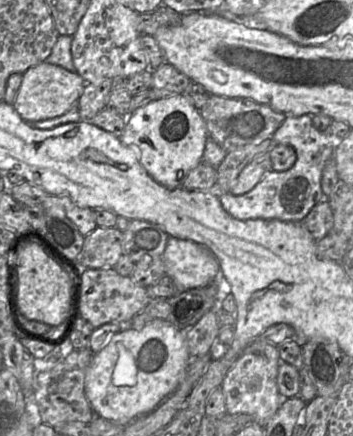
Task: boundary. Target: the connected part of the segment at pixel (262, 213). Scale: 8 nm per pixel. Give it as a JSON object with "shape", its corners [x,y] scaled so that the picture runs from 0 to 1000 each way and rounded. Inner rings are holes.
{"shape":[[[884,264],[810,266],[771,312],[773,330],[824,335],[839,349],[836,376],[816,390],[754,397],[705,440],[663,450],[620,445],[629,477],[660,500],[683,507],[717,502],[785,502],[807,509],[853,509],[881,479],[912,463],[921,450],[909,433],[912,392],[943,360],[952,323],[932,303],[901,300],[884,282]]]}

